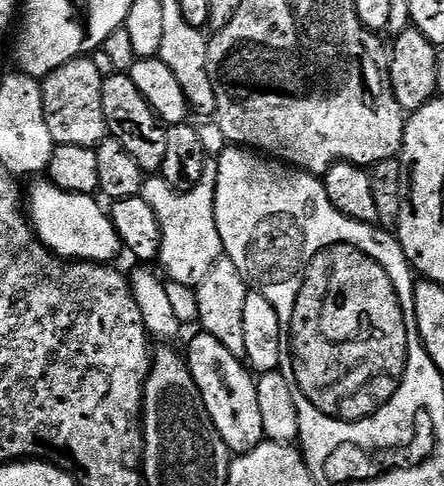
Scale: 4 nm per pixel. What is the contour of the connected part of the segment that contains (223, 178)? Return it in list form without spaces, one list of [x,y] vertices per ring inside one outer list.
[[[231,145],[226,148],[221,155],[218,156],[217,174],[215,177],[215,224],[221,233],[221,241],[226,258],[233,261],[233,265],[237,265],[237,269],[243,274],[243,280],[247,282],[248,288],[254,289],[258,294],[264,295],[269,301],[269,305],[273,305],[273,309],[279,314],[280,324],[286,325],[287,315],[293,313],[293,307],[289,307],[291,297],[289,297],[289,289],[299,289],[301,277],[305,273],[305,269],[313,269],[318,255],[323,251],[331,251],[336,249],[338,243],[329,241],[329,228],[332,226],[333,208],[327,192],[325,183],[322,178],[309,174],[307,171],[301,171],[287,164],[278,162],[270,157],[264,157],[259,153],[252,153],[250,150],[244,149],[238,145]]]

